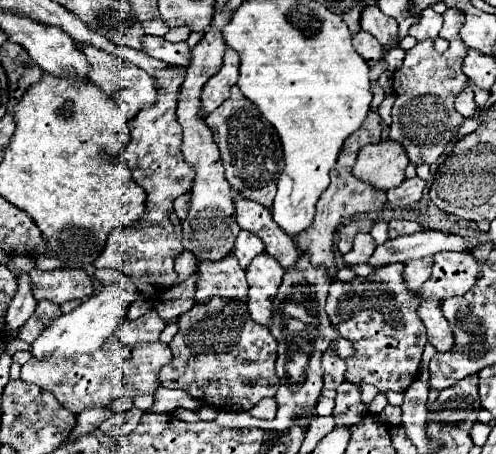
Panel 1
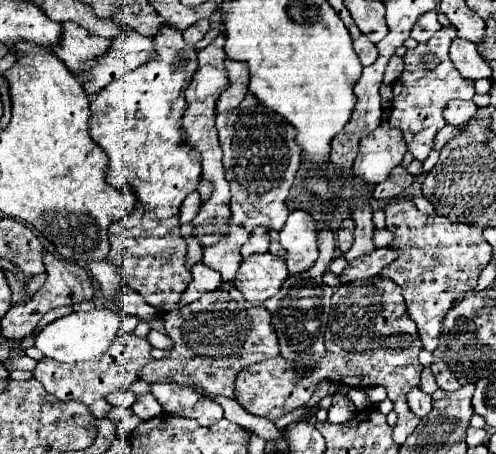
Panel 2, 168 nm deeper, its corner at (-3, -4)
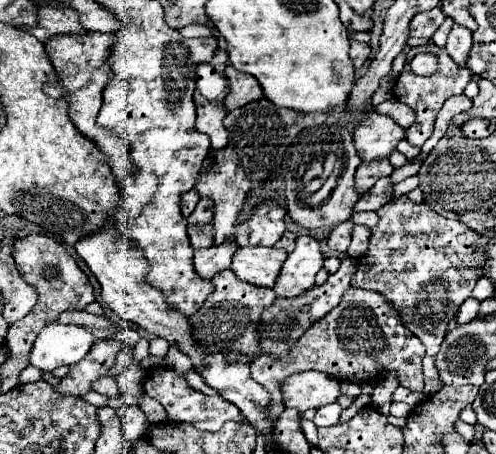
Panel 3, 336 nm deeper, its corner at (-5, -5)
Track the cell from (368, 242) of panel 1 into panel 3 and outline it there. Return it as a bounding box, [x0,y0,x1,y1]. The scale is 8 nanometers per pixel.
[354,159,394,197]

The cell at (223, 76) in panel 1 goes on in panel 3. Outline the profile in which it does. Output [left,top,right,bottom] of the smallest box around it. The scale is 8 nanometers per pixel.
[224,67,262,111]

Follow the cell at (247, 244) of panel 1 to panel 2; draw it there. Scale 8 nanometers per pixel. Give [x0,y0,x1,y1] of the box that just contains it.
[240,228,270,258]

